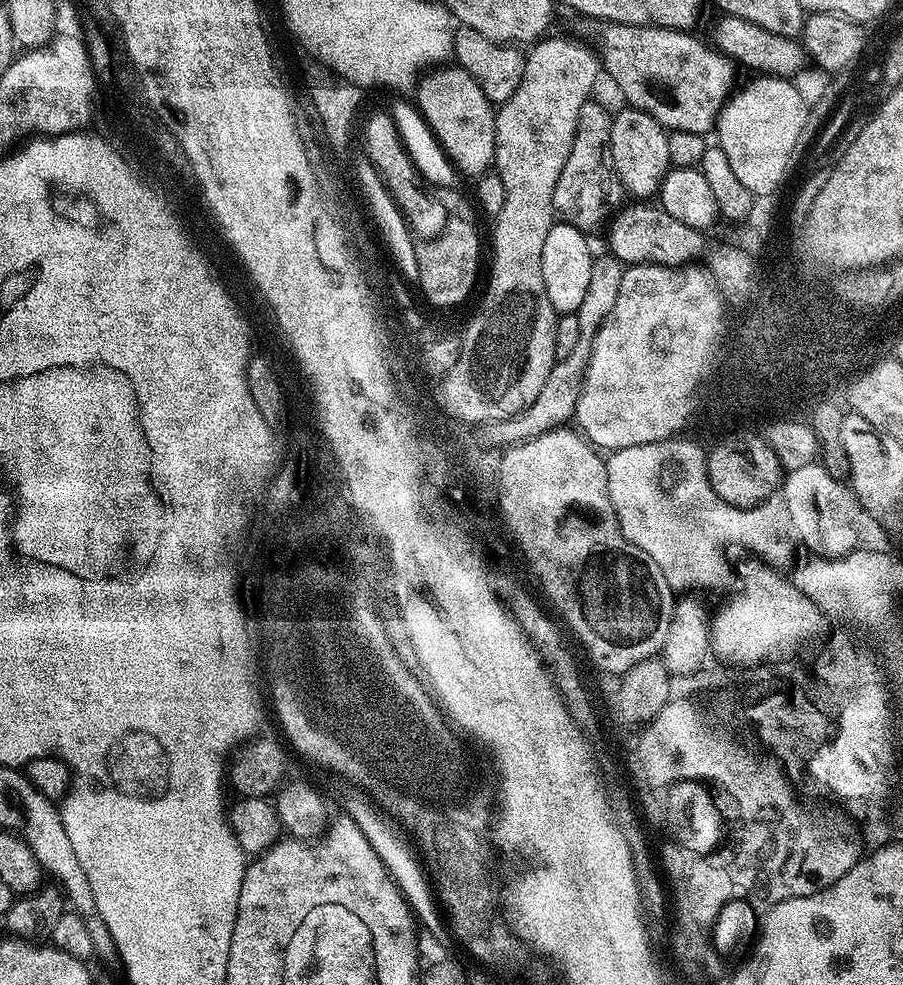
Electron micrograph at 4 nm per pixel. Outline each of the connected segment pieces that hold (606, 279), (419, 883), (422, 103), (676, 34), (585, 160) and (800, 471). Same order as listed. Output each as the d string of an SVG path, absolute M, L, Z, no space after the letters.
M611 254L597 255L593 259L590 266L590 283L582 298L582 306L578 306L574 314L578 318L578 343L574 345L574 351L553 364L550 374L546 374L546 382L542 385L542 390L538 390L538 398L534 398L534 402L530 402L526 410L514 414L508 420L501 420L495 429L497 433L509 432L512 436L526 438L548 432L551 428L567 425L575 417L578 394L582 390L586 366L590 362L592 344L596 340L602 322L610 314L610 310L614 310L614 301L618 299L618 289L622 287L622 274L625 267L623 260Z
M348 788L348 792L344 792L344 794L345 797L341 797L341 800L344 800L343 815L354 818L354 822L358 822L358 830L362 830L362 834L366 834L366 842L370 842L370 846L378 854L381 865L386 869L391 883L398 889L403 903L407 907L408 904L412 907L413 914L424 923L425 930L438 943L452 944L454 940L453 935L449 931L445 917L442 915L442 908L438 903L437 893L434 891L429 877L427 875L424 877L424 872L426 874L425 865L421 863L418 856L418 861L416 861L416 856L408 849L407 842L395 832L394 829L396 828L391 823L382 818L379 809L369 805L369 800L365 796L360 796L360 792L352 792L352 788Z
M448 66L433 67L419 77L414 104L455 165L455 171L479 178L493 167L496 159L496 112L482 94L479 82L465 68L444 67Z
M608 24L606 30L604 38L606 72L607 75L608 72L612 75L613 82L620 87L621 94L628 99L625 101L631 107L643 109L664 129L673 132L686 130L704 136L715 129L720 111L724 108L724 101L728 99L734 88L732 85L733 61L721 55L707 43L704 45L698 37L692 36L696 34L688 30L634 24Z
M589 102L582 106L574 134L574 146L570 146L570 158L566 158L566 166L562 166L562 174L558 174L558 186L554 186L552 207L559 219L563 223L573 224L585 234L591 233L591 228L599 226L604 218L604 211L612 200L612 191L618 188L610 148L612 118L613 113L607 112L600 104Z
M813 462L788 472L783 480L788 483L788 501L791 501L792 517L804 548L816 552L812 554L817 557L830 560L856 551L861 543L856 523L865 519L866 513L843 479L828 474L820 462Z

